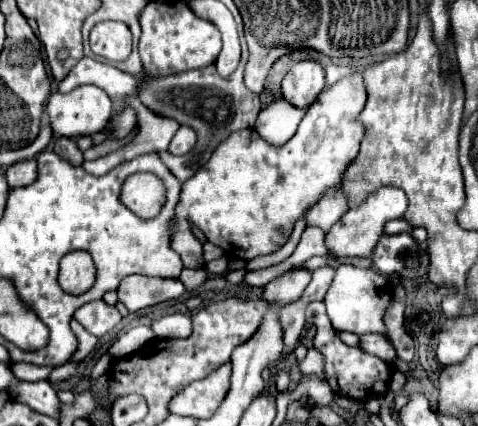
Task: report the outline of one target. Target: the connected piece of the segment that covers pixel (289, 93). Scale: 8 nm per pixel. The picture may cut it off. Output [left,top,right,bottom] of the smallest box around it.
[281,62,325,108]

